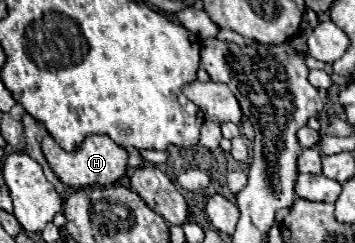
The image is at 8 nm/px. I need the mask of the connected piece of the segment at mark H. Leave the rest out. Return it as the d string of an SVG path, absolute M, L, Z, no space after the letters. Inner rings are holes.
M50 135L44 137L42 141L42 151L44 157L50 165L50 169L54 171L54 175L68 187L86 187L86 185L110 185L114 181L118 181L124 173L126 173L126 159L128 153L126 149L122 149L120 145L116 145L108 135L90 135L82 141L82 145L68 153L64 151Z

